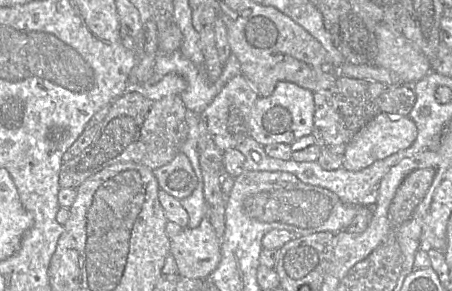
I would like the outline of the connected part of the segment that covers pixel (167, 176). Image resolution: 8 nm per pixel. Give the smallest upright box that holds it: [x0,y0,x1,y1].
[153,152,199,199]

